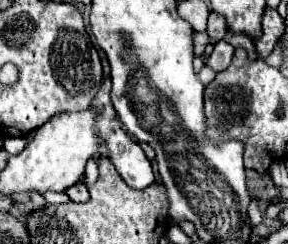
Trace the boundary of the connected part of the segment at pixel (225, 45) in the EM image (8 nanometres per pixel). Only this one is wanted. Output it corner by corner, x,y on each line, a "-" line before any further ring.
221,40
221,42
217,42
215,46
213,46
213,52
211,52
211,56
205,60
205,64
209,66
209,68
213,68
215,72
221,72
221,70
225,70
227,66
229,66
229,62
231,62
231,58
233,58
233,46
227,42
227,40

